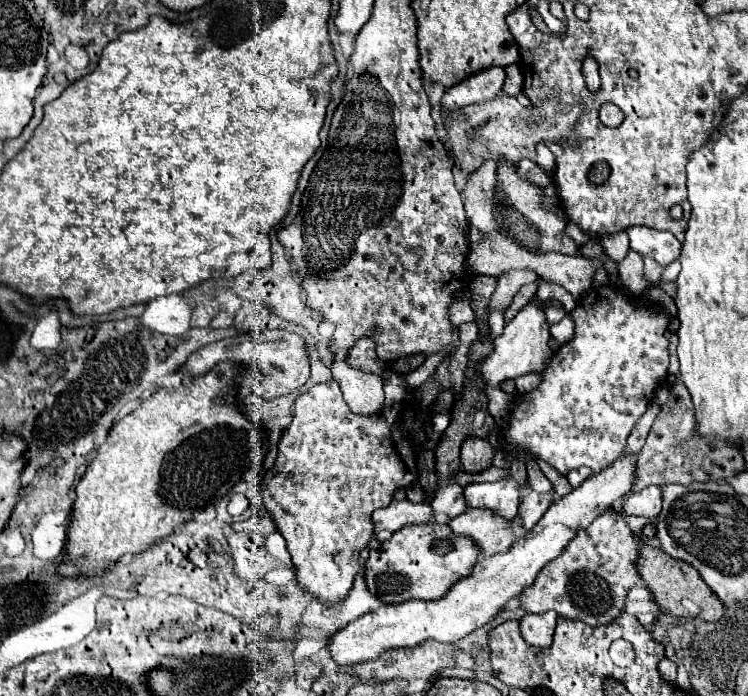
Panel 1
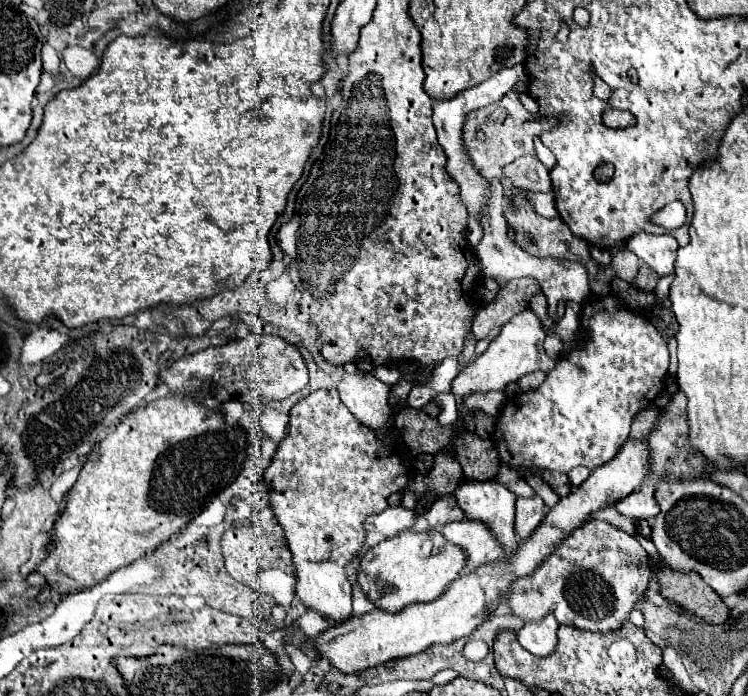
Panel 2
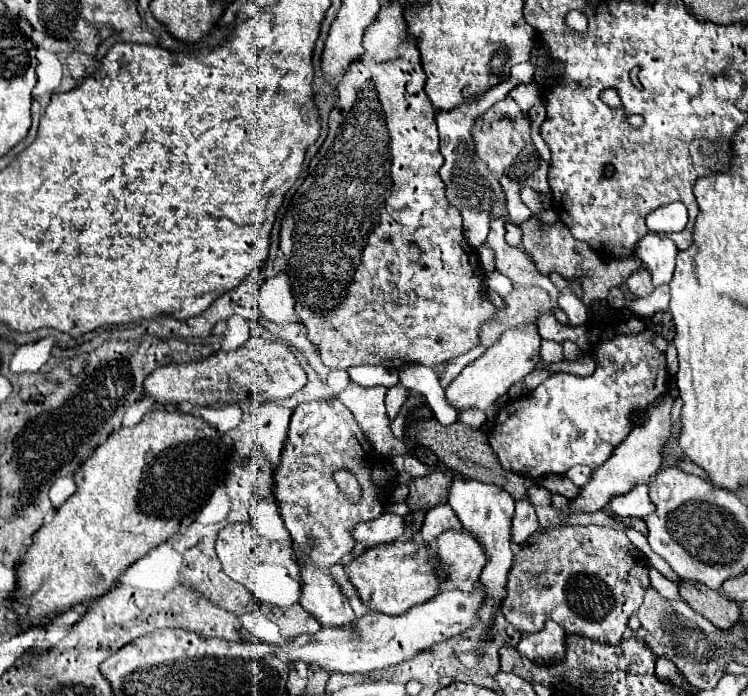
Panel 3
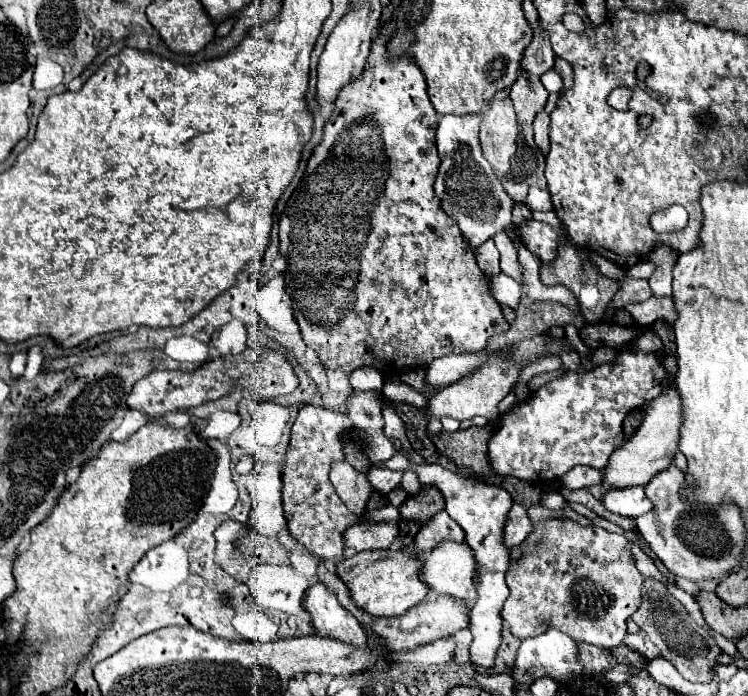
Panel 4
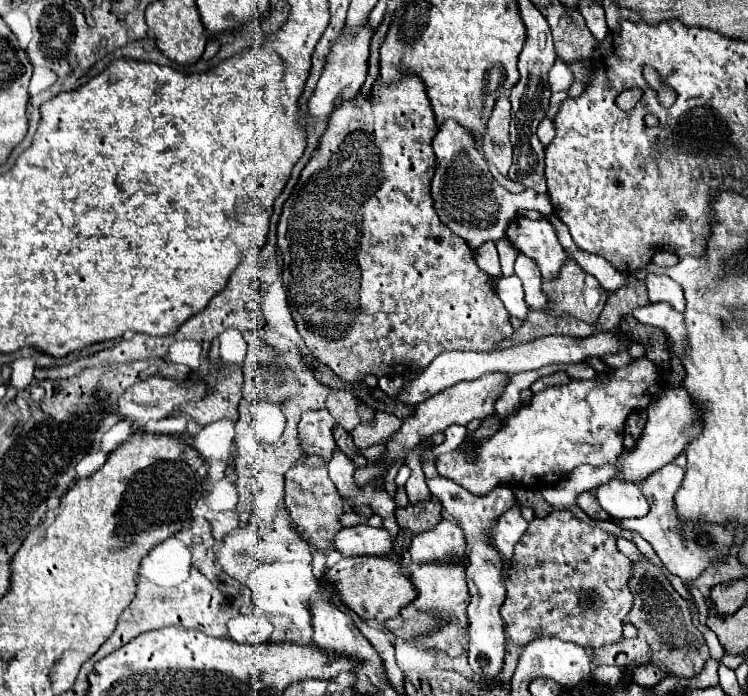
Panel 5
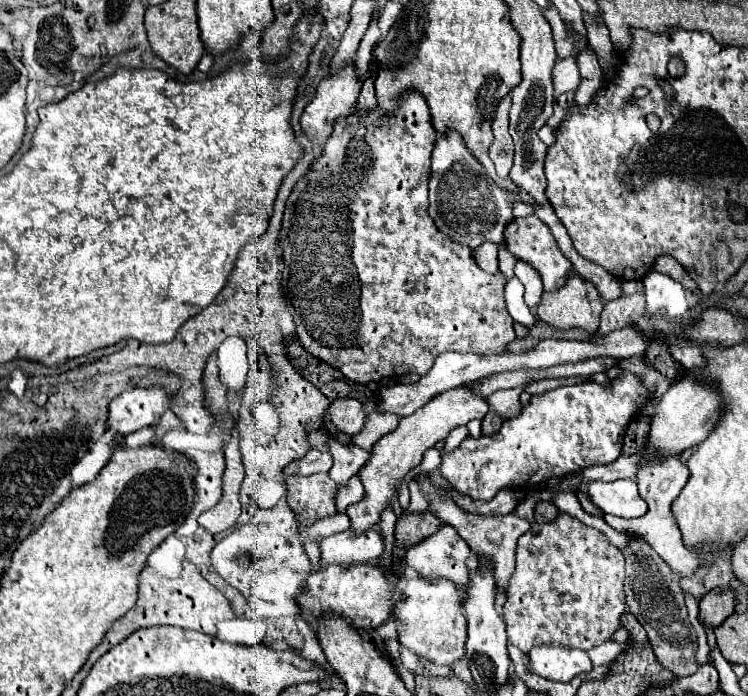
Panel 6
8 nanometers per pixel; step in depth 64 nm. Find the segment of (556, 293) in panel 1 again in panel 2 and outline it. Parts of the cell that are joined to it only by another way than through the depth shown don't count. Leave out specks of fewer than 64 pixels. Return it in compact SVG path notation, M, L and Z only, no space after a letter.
M537 294L530 302L531 309L542 322L544 329L547 332L552 332L556 322L548 316L548 304L544 294Z

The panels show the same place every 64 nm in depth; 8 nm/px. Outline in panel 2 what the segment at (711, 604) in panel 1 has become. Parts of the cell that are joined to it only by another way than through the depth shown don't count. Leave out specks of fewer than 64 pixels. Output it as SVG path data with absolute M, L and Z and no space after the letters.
M668 566L658 568L660 594L686 610L698 614L710 624L724 624L730 620L730 608L696 572L674 572Z

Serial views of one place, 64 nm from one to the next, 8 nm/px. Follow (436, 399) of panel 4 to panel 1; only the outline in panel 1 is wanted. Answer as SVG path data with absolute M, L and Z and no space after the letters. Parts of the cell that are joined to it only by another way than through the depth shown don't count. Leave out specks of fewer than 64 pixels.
M526 304L506 326L502 336L494 340L494 350L482 364L478 364L476 372L486 380L488 386L500 386L504 380L514 380L518 376L524 376L528 372L544 372L546 364L550 364L552 350L548 348L548 322L544 316L544 310L536 304Z

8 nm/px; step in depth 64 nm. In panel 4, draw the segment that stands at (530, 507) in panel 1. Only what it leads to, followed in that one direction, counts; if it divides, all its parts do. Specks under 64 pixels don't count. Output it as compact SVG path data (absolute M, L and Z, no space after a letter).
M514 504L508 512L508 520L504 524L504 544L506 548L514 548L520 544L532 530L532 522L526 516L526 508L522 504Z

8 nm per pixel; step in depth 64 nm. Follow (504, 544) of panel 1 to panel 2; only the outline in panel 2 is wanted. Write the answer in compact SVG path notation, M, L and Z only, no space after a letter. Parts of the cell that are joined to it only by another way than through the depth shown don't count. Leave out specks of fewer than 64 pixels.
M462 520L446 524L446 528L442 528L442 536L446 538L446 542L462 548L462 552L466 554L464 574L474 572L474 568L480 568L480 564L502 560L500 546L480 522Z

